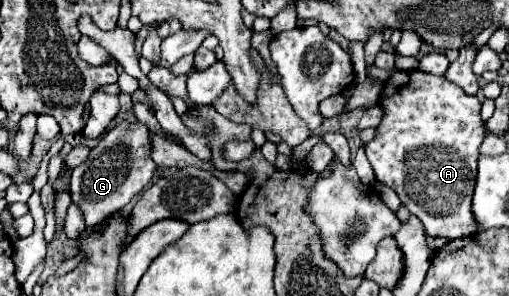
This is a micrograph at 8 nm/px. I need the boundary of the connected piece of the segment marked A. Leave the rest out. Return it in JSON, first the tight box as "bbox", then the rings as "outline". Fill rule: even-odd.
{"bbox":[364,69,484,239],"outline":[[[412,69],[398,71],[384,83],[378,105],[382,107],[384,117],[376,127],[374,139],[364,147],[376,179],[388,187],[394,187],[402,205],[422,221],[426,235],[460,239],[478,233],[470,211],[476,183],[476,161],[480,155],[478,149],[484,139],[484,123],[480,119],[482,103],[478,97],[466,95],[456,83],[450,83],[444,77]]]}

